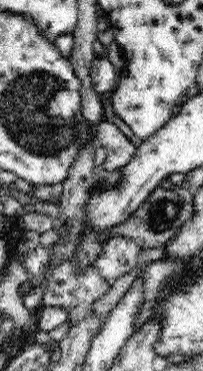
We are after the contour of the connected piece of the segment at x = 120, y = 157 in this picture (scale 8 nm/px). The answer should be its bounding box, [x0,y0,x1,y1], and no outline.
[95,119,137,171]

